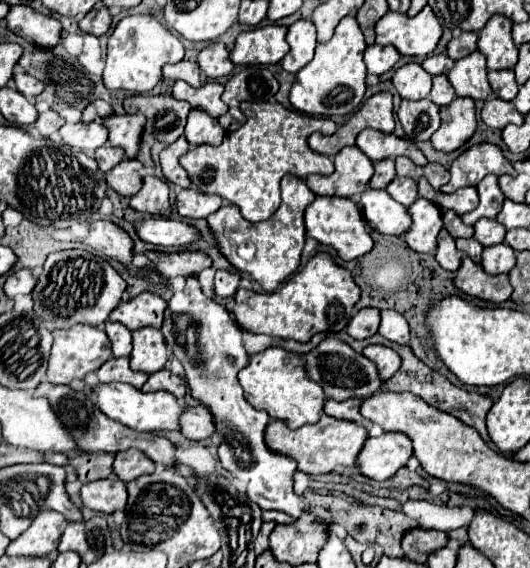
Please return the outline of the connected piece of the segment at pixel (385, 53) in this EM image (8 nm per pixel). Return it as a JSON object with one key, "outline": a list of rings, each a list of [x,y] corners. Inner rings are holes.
{"outline":[[[367,46],[365,50],[365,66],[369,74],[385,74],[387,70],[391,70],[395,66],[395,62],[401,58],[401,54],[397,52],[395,46]]]}

